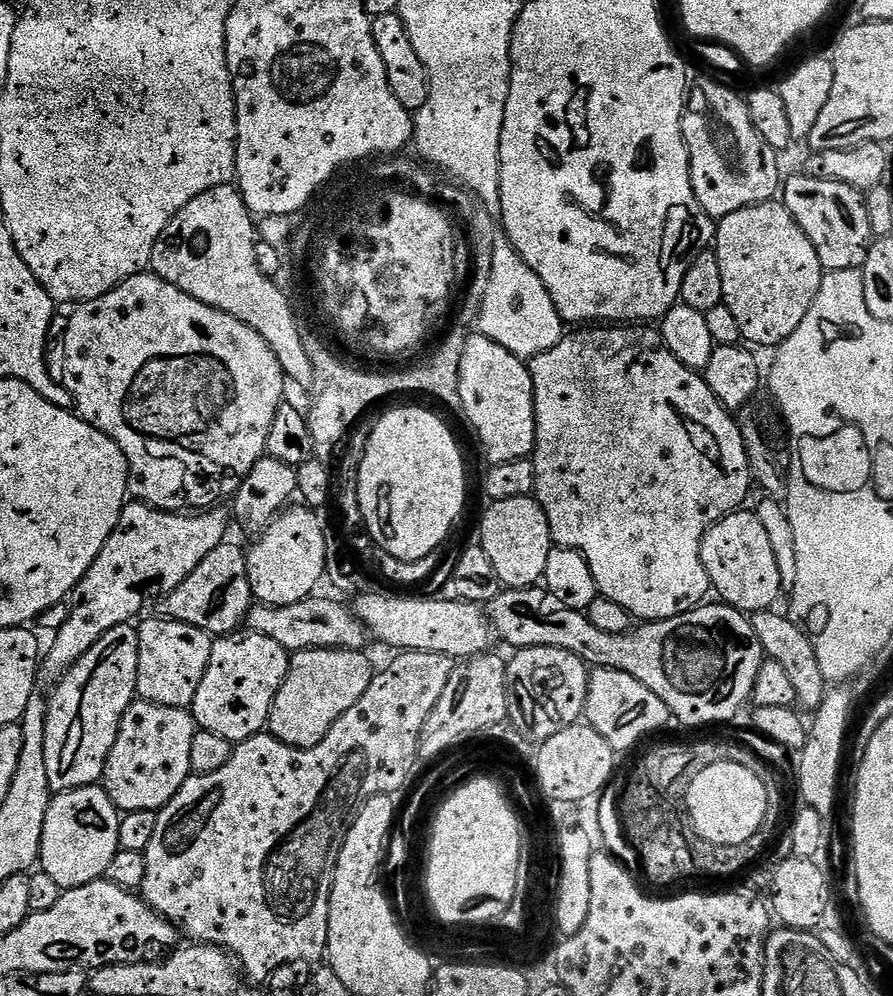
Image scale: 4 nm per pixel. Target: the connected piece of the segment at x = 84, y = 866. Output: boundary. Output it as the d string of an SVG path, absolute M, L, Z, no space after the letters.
M100 786L75 788L69 792L57 792L53 795L50 806L46 810L46 826L42 826L42 846L38 861L39 871L50 874L54 882L62 890L86 886L90 882L101 879L107 873L114 854L120 851L118 842L118 826L121 811L117 808L108 793Z

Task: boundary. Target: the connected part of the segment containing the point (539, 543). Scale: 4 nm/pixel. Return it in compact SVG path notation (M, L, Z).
M532 496L494 500L480 520L478 543L486 550L504 588L534 588L546 574L546 558L554 547L550 522Z

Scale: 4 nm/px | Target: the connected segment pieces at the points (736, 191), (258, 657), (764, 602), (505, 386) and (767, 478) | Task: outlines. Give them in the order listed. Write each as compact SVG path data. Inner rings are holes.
M702 84L696 88L696 93L686 99L684 117L682 118L682 134L684 144L688 148L688 161L692 171L692 189L707 216L719 218L729 216L743 208L755 204L766 204L772 196L781 191L782 175L780 176L781 157L754 130L754 122L750 122L750 110L747 99L739 96L735 87L729 90L715 88L715 85Z
M249 631L240 635L213 639L210 662L190 709L203 731L222 734L222 738L233 742L249 740L265 731L274 698L288 676L290 659L289 652L271 638Z
M744 511L724 516L704 536L702 566L706 566L708 583L723 603L745 614L767 612L777 607L776 599L782 593L778 562L774 562L770 538L762 522L758 522L755 511Z
M482 334L475 335L468 336L466 350L462 350L462 366L458 370L459 407L464 408L464 416L468 419L469 426L476 431L489 465L527 460L536 449L536 407L531 367L490 338Z
M768 394L753 396L750 402L739 409L738 423L755 487L760 487L765 497L787 501L788 483L792 473L792 446L788 426L775 399Z

